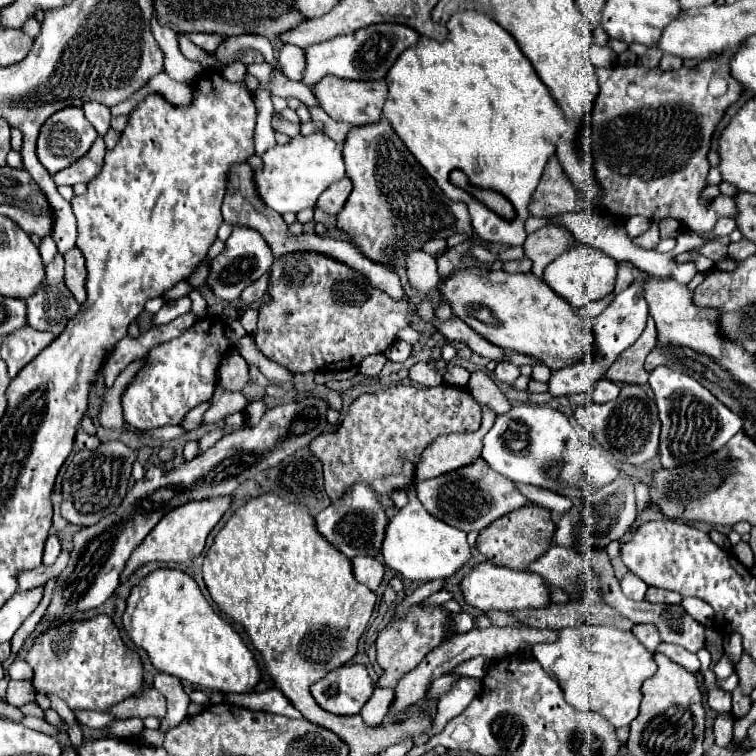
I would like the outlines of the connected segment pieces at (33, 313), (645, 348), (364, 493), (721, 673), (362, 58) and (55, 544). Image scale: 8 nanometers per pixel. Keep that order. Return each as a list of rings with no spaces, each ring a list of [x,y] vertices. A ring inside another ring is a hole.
[[[57,254],[47,266],[45,280],[37,292],[27,298],[27,324],[37,330],[51,330],[61,334],[67,322],[79,312],[79,304],[65,286],[63,258]]]
[[[649,316],[647,326],[636,342],[619,355],[609,367],[605,377],[613,382],[625,382],[645,386],[649,380],[649,372],[643,370],[643,362],[647,354],[657,346],[657,330],[655,320]]]
[[[355,484],[351,490],[345,492],[343,498],[339,498],[339,502],[331,504],[315,516],[315,528],[333,548],[337,548],[347,558],[355,558],[361,554],[377,556],[385,536],[387,520],[389,518],[385,510],[377,502],[377,494],[367,484]]]
[[[723,656],[719,660],[719,664],[715,666],[715,674],[719,676],[719,680],[727,680],[733,674],[733,664],[731,664],[731,660],[727,656]]]
[[[381,22],[381,24],[371,24],[367,28],[355,30],[353,34],[335,36],[333,40],[327,40],[323,44],[313,44],[305,48],[307,68],[303,74],[303,82],[311,88],[315,82],[319,82],[327,74],[347,78],[347,80],[381,80],[385,78],[385,74],[389,72],[397,56],[405,48],[413,46],[417,40],[419,40],[417,30],[397,22],[393,24]]]
[[[49,536],[49,538],[47,538],[47,542],[45,542],[45,552],[43,552],[43,564],[45,564],[45,566],[51,566],[51,564],[53,564],[55,560],[57,560],[59,552],[61,552],[61,544],[59,544],[57,536]]]

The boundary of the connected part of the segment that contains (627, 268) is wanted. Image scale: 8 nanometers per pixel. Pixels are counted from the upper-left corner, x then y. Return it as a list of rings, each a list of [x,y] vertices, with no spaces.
[[[619,262],[619,274],[617,274],[617,282],[615,282],[615,294],[619,294],[619,292],[623,292],[631,282],[633,282],[633,278],[635,278],[635,266],[631,264],[631,262]]]

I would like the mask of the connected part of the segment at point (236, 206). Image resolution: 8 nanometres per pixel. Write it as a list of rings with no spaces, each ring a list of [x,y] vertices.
[[[237,164],[231,168],[231,174],[229,174],[229,180],[227,180],[227,194],[225,194],[225,200],[223,200],[223,220],[231,226],[247,226],[247,228],[253,228],[257,230],[263,240],[271,246],[275,258],[277,256],[283,256],[283,254],[289,254],[289,252],[305,252],[305,250],[311,250],[311,252],[321,252],[321,254],[329,254],[331,258],[337,258],[339,262],[345,262],[347,266],[359,270],[361,274],[365,274],[373,286],[379,286],[381,290],[385,290],[391,298],[403,298],[403,288],[401,288],[401,282],[399,282],[399,276],[397,272],[389,270],[387,266],[379,266],[371,260],[367,260],[359,250],[355,250],[355,246],[351,246],[349,242],[343,242],[343,240],[333,240],[333,238],[325,238],[325,236],[317,236],[317,234],[291,234],[289,232],[289,226],[287,222],[281,218],[281,214],[275,214],[273,210],[267,210],[267,206],[263,206],[263,202],[259,202],[259,196],[255,194],[255,176],[253,176],[253,170],[249,164]]]

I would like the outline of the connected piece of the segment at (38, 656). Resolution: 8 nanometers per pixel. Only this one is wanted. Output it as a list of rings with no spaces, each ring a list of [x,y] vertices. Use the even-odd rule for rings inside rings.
[[[99,614],[91,620],[61,622],[39,634],[27,652],[25,662],[33,668],[33,688],[43,696],[57,696],[69,704],[71,710],[95,710],[107,712],[111,706],[137,694],[143,688],[143,664],[135,650],[129,650],[119,634],[119,628],[107,614]]]

